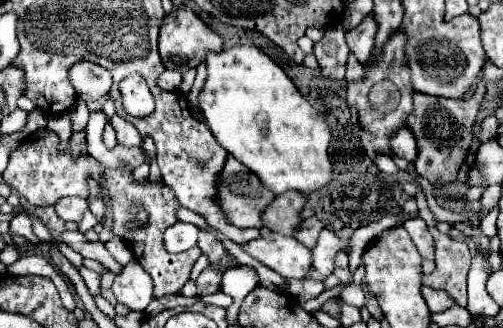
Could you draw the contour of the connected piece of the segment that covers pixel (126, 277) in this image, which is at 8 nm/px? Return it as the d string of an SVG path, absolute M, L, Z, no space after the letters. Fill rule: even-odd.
M131 260L119 276L115 276L113 292L119 304L131 312L143 312L153 300L153 282L137 260Z

